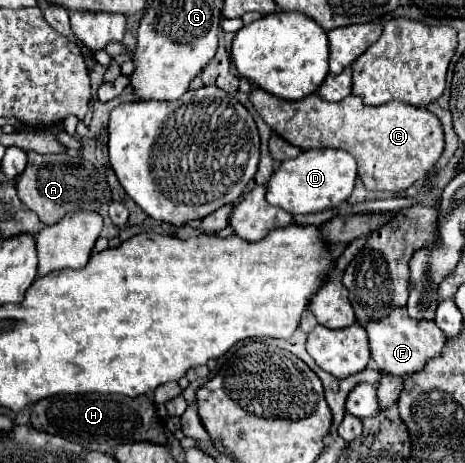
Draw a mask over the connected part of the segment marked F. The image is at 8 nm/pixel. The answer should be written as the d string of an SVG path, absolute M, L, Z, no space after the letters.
M395 308L387 318L367 324L365 330L369 334L371 358L375 360L377 368L399 378L407 378L423 370L431 358L441 356L443 344L447 340L433 320L413 320L407 314L407 308Z

